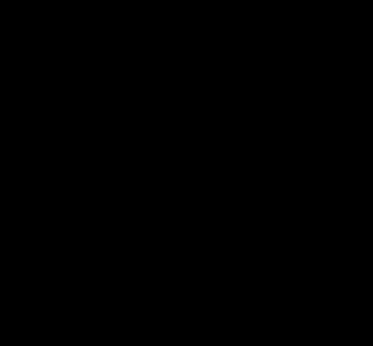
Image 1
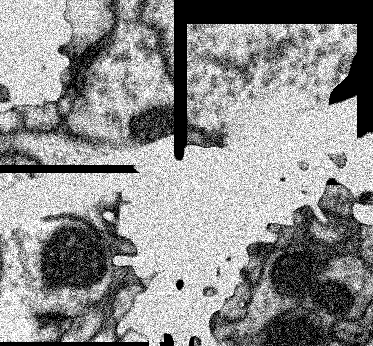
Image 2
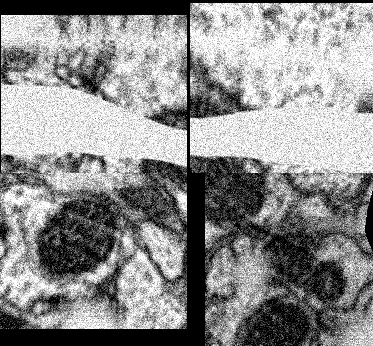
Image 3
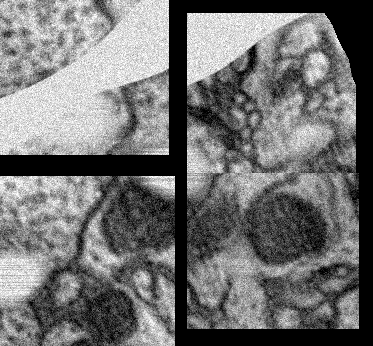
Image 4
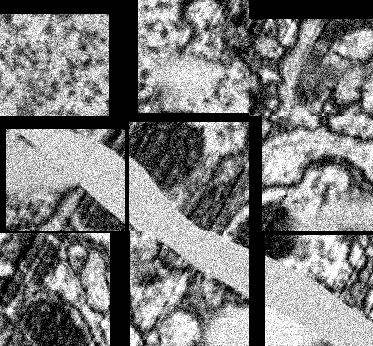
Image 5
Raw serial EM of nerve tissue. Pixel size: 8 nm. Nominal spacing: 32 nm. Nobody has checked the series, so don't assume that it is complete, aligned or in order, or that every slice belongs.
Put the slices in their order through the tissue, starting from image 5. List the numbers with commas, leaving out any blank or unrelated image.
5, 2, 4, 3

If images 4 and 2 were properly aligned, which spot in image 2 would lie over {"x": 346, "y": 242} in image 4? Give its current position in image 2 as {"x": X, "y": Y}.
{"x": 21, "y": 290}

